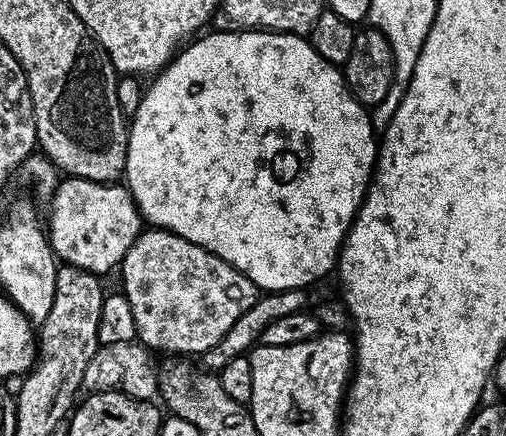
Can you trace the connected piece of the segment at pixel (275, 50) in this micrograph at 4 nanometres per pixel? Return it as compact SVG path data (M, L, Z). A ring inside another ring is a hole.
M215 31L210 34L204 39L196 38L188 42L154 76L155 84L142 92L139 108L130 120L127 132L125 186L139 206L140 216L146 222L148 219L152 228L171 231L201 245L209 253L221 257L221 261L233 265L233 269L245 273L245 277L249 277L249 281L253 281L260 292L310 288L310 283L336 270L339 248L355 220L355 212L363 203L363 196L367 193L375 170L376 128L371 122L368 108L351 96L342 70L321 58L317 49L313 49L304 36L287 35L283 31Z

